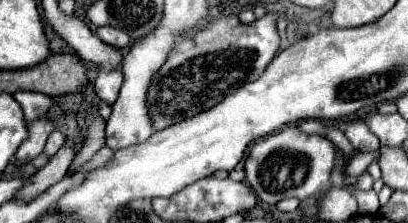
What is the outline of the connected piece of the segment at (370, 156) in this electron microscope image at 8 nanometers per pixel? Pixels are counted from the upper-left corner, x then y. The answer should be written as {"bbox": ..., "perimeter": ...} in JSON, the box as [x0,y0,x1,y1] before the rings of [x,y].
{"bbox":[346,151,380,177],"perimeter":[[[380,151],[356,153],[356,155],[352,157],[352,161],[348,163],[348,169],[346,169],[346,173],[350,173],[352,177],[358,177],[358,175],[362,175],[362,173],[368,169],[368,165],[370,165],[372,161],[376,161],[378,157],[380,157]]]}

